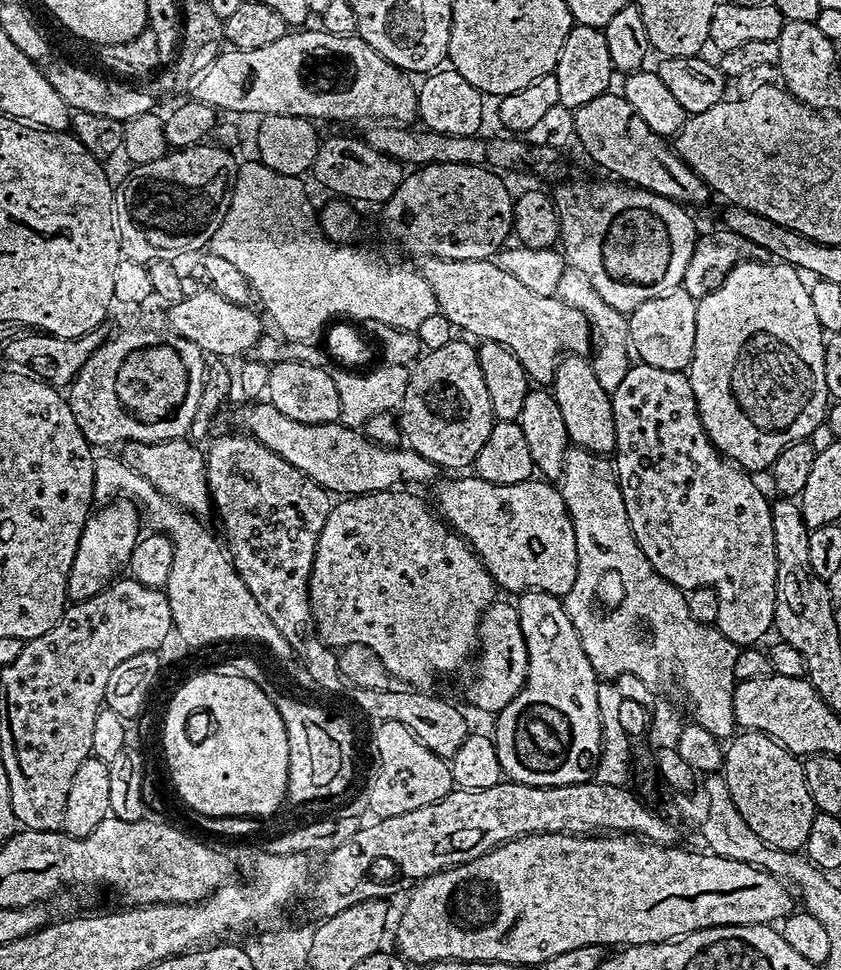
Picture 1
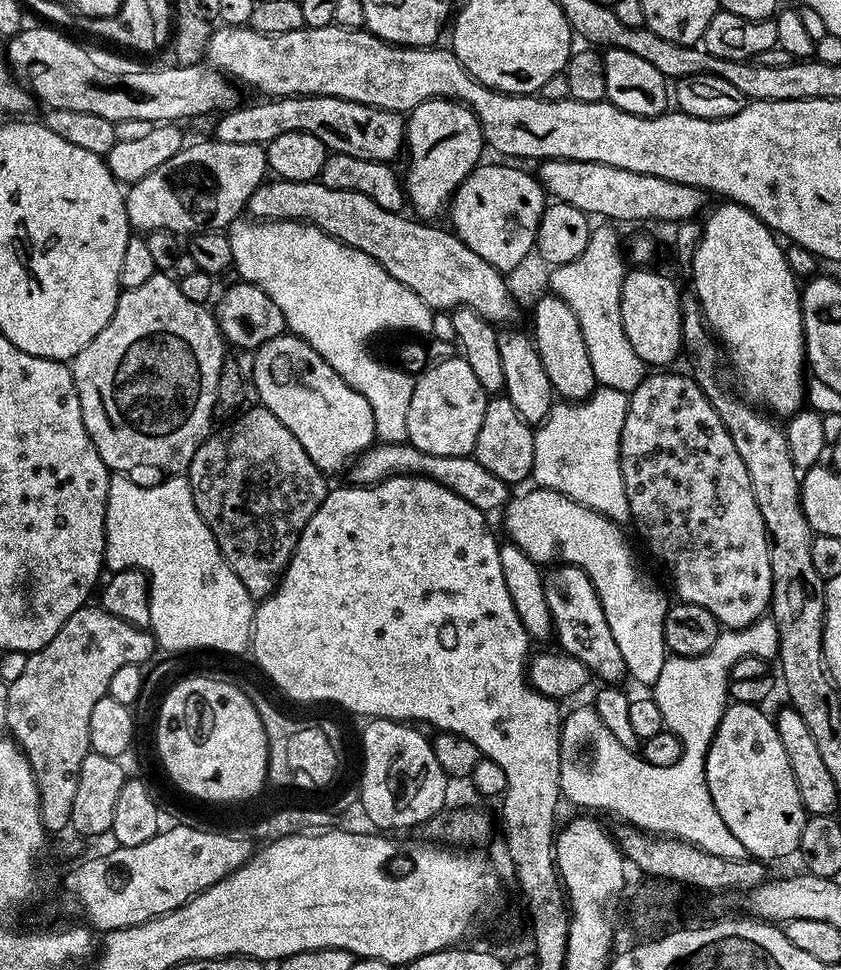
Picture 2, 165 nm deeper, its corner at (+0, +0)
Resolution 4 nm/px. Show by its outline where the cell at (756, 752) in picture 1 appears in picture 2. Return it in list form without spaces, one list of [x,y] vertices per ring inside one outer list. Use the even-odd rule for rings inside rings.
[[[732,702],[727,705],[716,727],[714,738],[708,743],[704,773],[706,774],[706,786],[710,790],[710,798],[714,802],[714,810],[718,810],[718,814],[722,814],[722,822],[726,822],[726,826],[730,826],[730,834],[734,834],[734,838],[738,838],[738,842],[742,842],[744,851],[749,857],[771,862],[771,860],[780,860],[783,856],[790,855],[791,852],[793,855],[799,849],[806,813],[802,798],[798,794],[798,782],[794,782],[794,770],[790,770],[790,758],[786,758],[786,749],[782,746],[782,738],[778,738],[776,721],[771,715],[767,716],[763,712],[764,710],[763,707],[754,704],[737,704]]]

